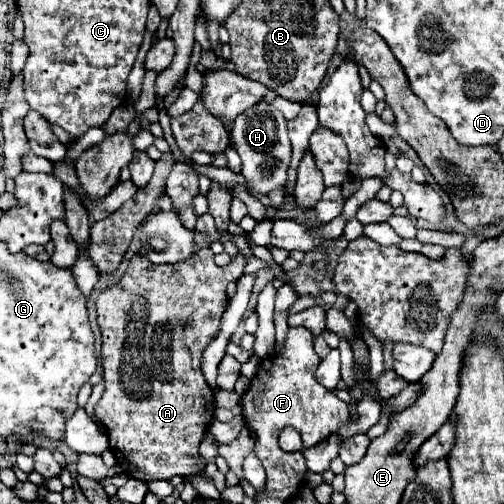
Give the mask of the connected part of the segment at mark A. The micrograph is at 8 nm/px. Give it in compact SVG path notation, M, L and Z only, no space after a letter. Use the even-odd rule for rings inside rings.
M208 247L175 265L153 265L145 261L145 257L135 255L123 279L99 295L97 323L103 339L101 363L107 387L95 405L95 415L105 425L109 445L125 475L149 483L175 475L187 477L205 469L199 443L211 427L215 399L201 373L201 349L217 331L221 313L227 305L225 289L229 281L237 281L243 275L243 269L245 257L241 253L237 253L229 265L217 267L214 253ZM183 319L189 321L189 327L183 327Z

